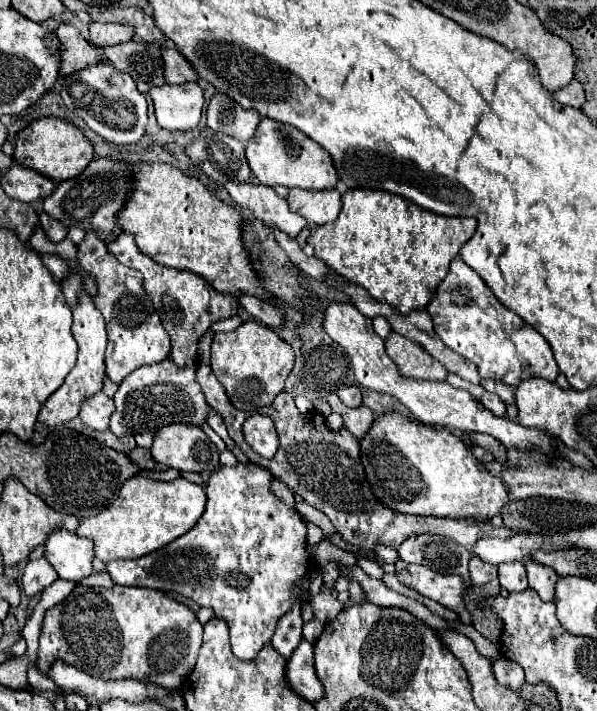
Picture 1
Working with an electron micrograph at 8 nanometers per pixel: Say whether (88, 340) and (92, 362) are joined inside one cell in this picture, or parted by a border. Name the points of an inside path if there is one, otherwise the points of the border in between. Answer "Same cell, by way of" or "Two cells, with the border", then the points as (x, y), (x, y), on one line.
Same cell, by way of (92, 351)

